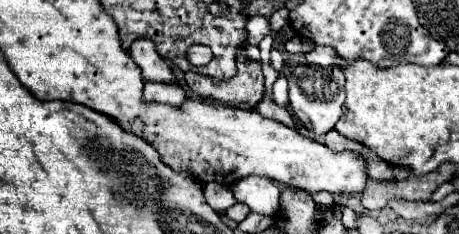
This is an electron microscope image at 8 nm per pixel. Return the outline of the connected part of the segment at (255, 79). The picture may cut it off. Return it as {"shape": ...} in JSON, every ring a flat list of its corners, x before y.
{"shape":[[242,47,236,53,236,69,238,73,226,81,200,77,192,71,188,71,184,79,188,87,202,99,218,101,238,109,254,109,264,95,264,75,260,71,260,63,250,61]]}

